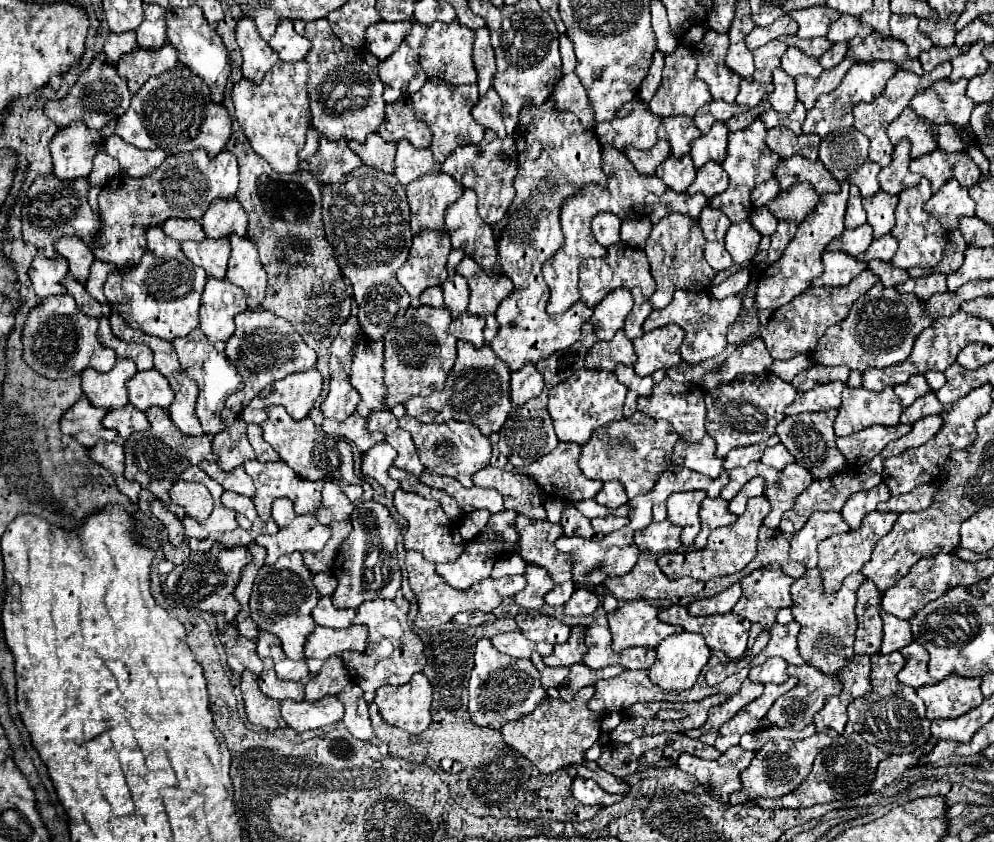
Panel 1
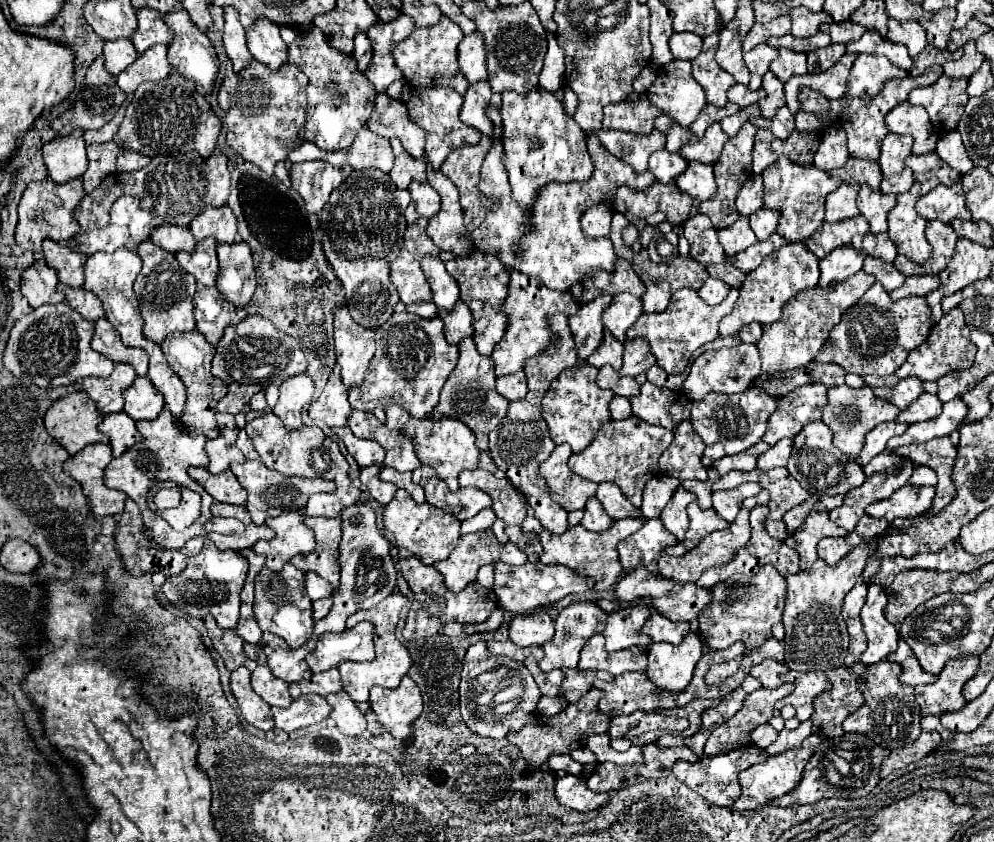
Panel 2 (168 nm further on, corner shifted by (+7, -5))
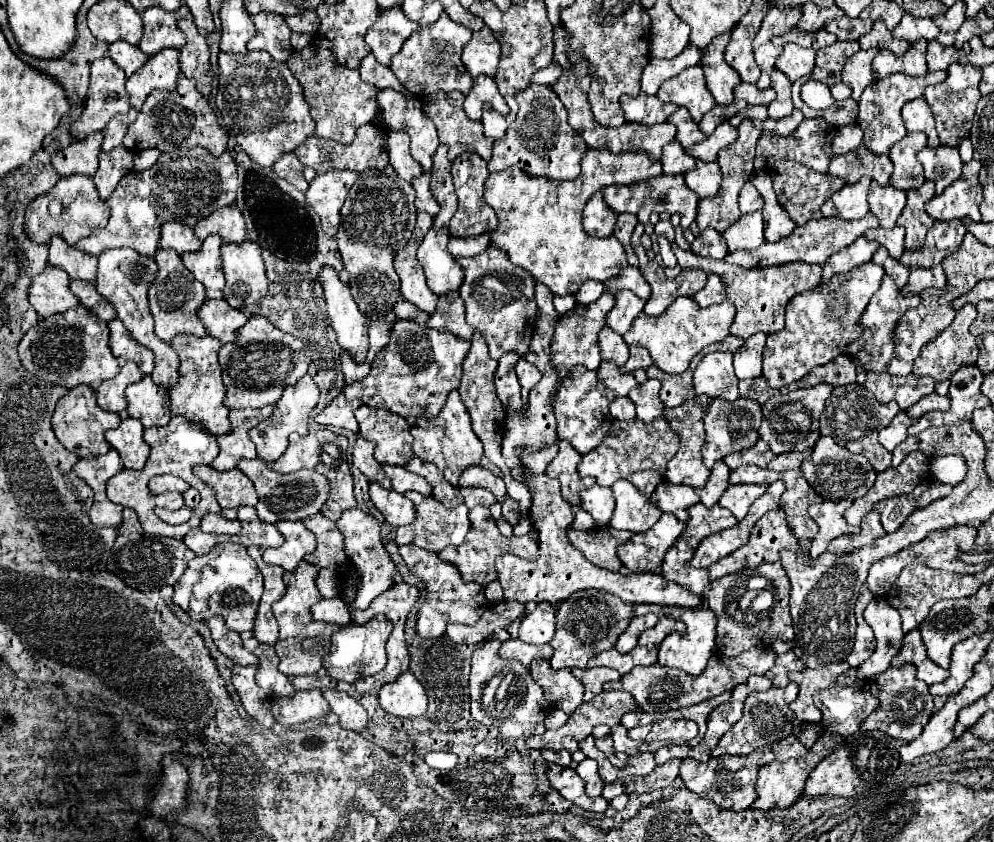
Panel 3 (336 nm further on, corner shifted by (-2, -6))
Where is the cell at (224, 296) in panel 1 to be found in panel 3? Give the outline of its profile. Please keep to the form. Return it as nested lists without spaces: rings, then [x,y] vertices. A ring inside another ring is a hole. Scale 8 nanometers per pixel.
[[[223,298],[203,302],[203,306],[199,308],[199,318],[207,328],[207,334],[217,338],[221,344],[233,342],[237,330],[249,320],[243,310],[231,308]]]

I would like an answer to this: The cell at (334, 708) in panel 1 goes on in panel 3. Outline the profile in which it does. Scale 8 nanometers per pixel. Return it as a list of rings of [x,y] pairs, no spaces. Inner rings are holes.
[[[301,690],[295,692],[293,698],[273,700],[271,712],[279,724],[295,726],[329,714],[329,704],[325,702],[321,690]]]

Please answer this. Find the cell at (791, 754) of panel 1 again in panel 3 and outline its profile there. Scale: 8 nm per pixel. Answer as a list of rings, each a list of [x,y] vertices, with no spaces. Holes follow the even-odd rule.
[[[821,732],[815,746],[799,760],[787,760],[787,762],[771,762],[771,764],[765,764],[761,766],[759,770],[759,776],[757,776],[757,794],[759,798],[753,802],[751,808],[757,808],[757,810],[773,810],[773,808],[789,808],[793,806],[793,802],[799,800],[801,796],[801,790],[805,788],[805,782],[811,774],[811,770],[817,766],[819,760],[823,760],[827,754],[833,752],[835,746],[843,743],[843,738],[835,734],[829,734],[829,732]]]

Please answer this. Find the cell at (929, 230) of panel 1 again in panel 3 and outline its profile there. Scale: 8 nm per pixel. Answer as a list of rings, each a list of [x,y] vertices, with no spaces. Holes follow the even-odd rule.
[[[925,180],[923,186],[907,192],[907,206],[903,208],[903,212],[897,220],[897,224],[907,230],[907,234],[905,234],[905,248],[907,250],[917,250],[925,244],[925,234],[935,222],[925,212],[925,204],[933,196],[935,196],[935,186],[929,180]]]

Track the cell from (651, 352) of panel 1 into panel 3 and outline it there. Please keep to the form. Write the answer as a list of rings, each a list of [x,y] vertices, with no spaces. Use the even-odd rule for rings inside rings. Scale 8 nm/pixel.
[[[631,346],[631,356],[629,356],[629,360],[625,362],[625,366],[621,366],[619,370],[621,372],[633,372],[633,370],[637,370],[637,368],[647,368],[647,366],[651,366],[653,364],[653,360],[651,360],[651,356],[649,356],[649,352],[645,350],[645,348],[641,348],[641,346]]]

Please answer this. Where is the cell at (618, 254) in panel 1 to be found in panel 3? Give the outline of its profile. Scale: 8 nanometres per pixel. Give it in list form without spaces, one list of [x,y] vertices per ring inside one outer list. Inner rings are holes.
[[[631,266],[621,270],[621,274],[617,278],[611,278],[609,282],[605,282],[605,288],[611,290],[613,294],[619,290],[631,290],[641,300],[649,300],[649,296],[651,296],[651,286],[645,282],[643,274]]]

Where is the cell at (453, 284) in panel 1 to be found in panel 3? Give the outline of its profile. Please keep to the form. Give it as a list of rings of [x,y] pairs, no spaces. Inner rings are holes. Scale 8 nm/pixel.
[[[431,228],[417,250],[417,260],[425,270],[427,286],[435,294],[447,294],[451,290],[459,290],[463,280],[461,264],[447,250],[449,232]]]

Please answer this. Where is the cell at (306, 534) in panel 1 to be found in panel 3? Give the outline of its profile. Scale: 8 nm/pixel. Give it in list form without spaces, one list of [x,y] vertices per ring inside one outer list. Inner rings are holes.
[[[277,522],[279,532],[283,534],[285,542],[279,548],[263,550],[263,560],[267,564],[277,564],[283,570],[293,572],[297,564],[305,558],[305,554],[315,550],[315,538],[305,528],[303,522]]]

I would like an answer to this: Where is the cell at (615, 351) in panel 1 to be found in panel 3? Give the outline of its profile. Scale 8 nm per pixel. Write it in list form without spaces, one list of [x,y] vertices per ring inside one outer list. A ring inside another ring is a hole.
[[[605,326],[599,332],[599,346],[601,346],[601,358],[611,360],[617,366],[623,366],[629,358],[629,346],[625,344],[625,340],[619,334],[609,330],[609,326]]]

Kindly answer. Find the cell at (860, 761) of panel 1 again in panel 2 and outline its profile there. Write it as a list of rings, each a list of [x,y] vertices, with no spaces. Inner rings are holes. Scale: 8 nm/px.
[[[844,733],[842,737],[836,739],[824,739],[808,765],[804,767],[802,781],[800,785],[778,797],[772,799],[770,803],[776,807],[788,807],[788,805],[806,805],[806,803],[816,803],[820,799],[858,799],[868,795],[878,783],[880,783],[880,765],[882,761],[890,755],[890,749],[876,745],[870,737],[860,735],[860,733]]]

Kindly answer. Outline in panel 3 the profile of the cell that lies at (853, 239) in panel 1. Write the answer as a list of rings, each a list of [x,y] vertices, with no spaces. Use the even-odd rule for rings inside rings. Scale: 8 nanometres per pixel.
[[[869,212],[861,220],[839,220],[839,218],[819,218],[813,222],[805,222],[805,226],[797,226],[787,238],[779,242],[763,242],[757,250],[737,250],[727,254],[727,262],[739,264],[743,268],[761,268],[761,266],[773,266],[773,264],[787,264],[787,262],[813,262],[823,264],[831,254],[843,250],[845,246],[853,244],[865,230],[877,228],[877,218]]]

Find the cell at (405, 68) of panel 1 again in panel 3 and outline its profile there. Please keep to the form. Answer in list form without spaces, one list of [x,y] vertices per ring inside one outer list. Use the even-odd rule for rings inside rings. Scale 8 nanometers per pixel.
[[[399,6],[389,10],[379,10],[377,22],[367,30],[365,42],[369,44],[373,56],[381,64],[389,64],[391,56],[401,50],[403,42],[417,30],[419,26],[411,22]]]

